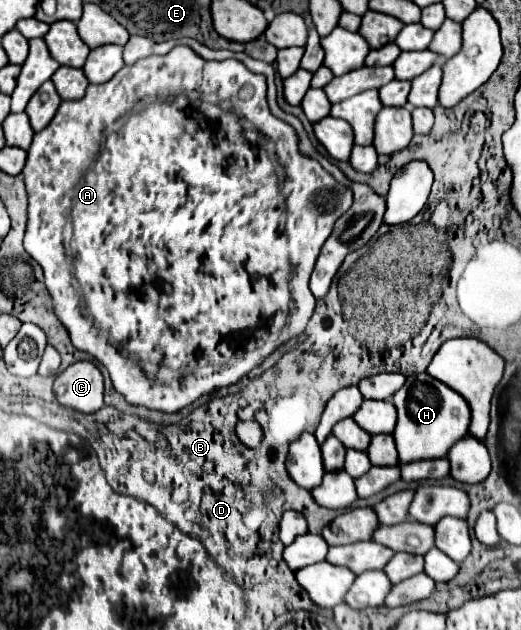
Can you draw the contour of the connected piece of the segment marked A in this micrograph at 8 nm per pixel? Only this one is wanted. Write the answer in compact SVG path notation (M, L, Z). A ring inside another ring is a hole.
M175 46L169 54L163 54L163 56L147 56L135 62L133 66L123 66L109 82L89 84L87 94L81 100L73 100L73 102L63 100L59 104L57 114L47 124L47 128L43 128L41 132L33 136L33 144L27 150L27 162L21 172L25 180L27 196L29 196L29 220L27 220L23 246L43 268L49 294L53 298L53 310L65 322L69 338L73 340L75 348L93 354L107 368L115 391L121 394L129 404L165 412L165 414L179 412L185 406L193 404L203 394L211 394L213 390L237 384L245 374L249 374L249 370L257 368L281 344L285 344L289 338L305 330L317 301L309 292L309 276L323 244L319 246L319 236L303 236L303 228L297 228L299 224L295 222L287 224L283 188L289 188L289 194L295 194L295 188L291 182L287 182L287 176L289 180L293 180L291 174L301 174L301 172L307 172L307 200L315 200L315 220L319 220L323 212L327 212L327 216L343 216L353 206L351 188L339 184L329 172L321 168L321 164L315 158L309 158L303 152L299 152L299 138L297 138L295 128L271 114L269 104L267 104L267 84L265 84L263 74L251 72L239 60L223 60L223 62L203 60L189 46ZM193 90L199 90L203 94L215 92L219 98L231 98L233 110L221 110L221 104L211 104L211 102L191 104L191 98L187 92L193 92ZM155 96L163 96L163 104L145 104L143 108L131 112L137 100L155 98ZM251 276L255 280L253 284L249 284Z

